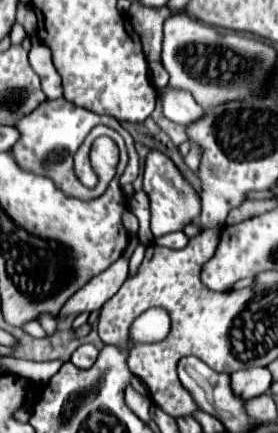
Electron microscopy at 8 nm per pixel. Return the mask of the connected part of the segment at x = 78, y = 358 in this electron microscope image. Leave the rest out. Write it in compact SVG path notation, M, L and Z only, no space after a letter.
M80 345L80 347L72 353L72 359L70 359L70 361L72 361L76 367L80 367L80 369L90 369L90 367L96 363L98 355L100 355L100 351L98 351L94 345Z

